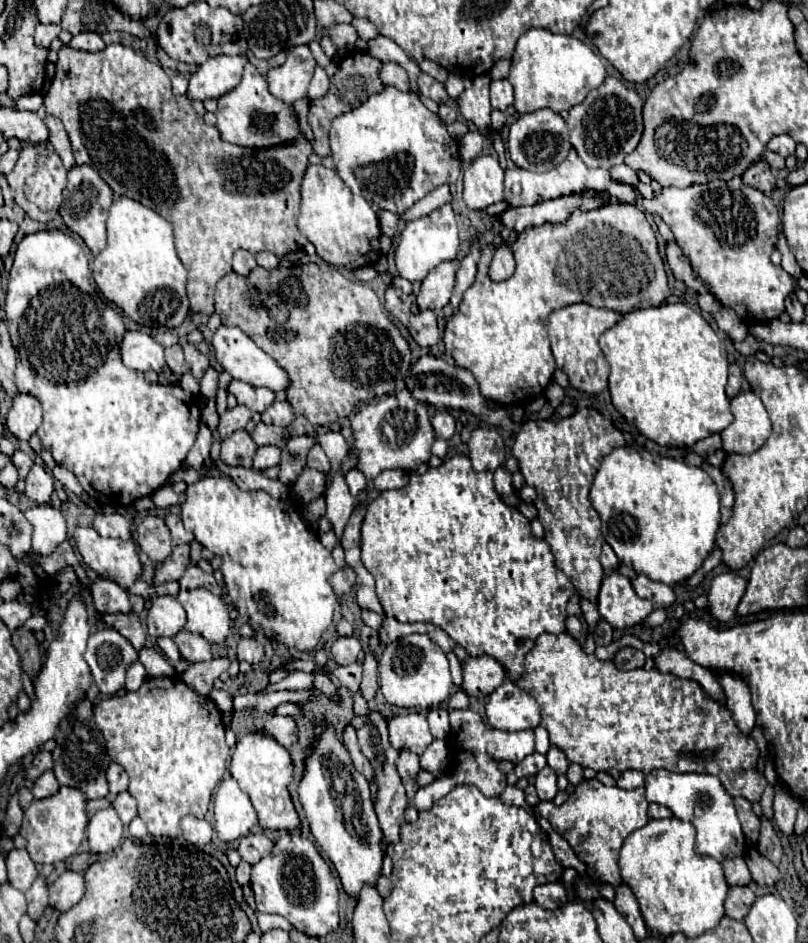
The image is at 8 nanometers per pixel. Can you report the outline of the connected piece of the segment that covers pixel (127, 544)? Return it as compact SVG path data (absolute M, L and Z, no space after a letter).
M78 527L74 541L84 563L100 577L108 577L124 589L130 589L140 577L142 563L134 541L104 539L92 527Z

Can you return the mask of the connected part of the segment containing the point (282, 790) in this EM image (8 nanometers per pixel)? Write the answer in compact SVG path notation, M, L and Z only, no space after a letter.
M264 731L248 733L242 739L238 739L234 753L232 753L232 763L230 763L230 775L240 783L240 787L250 795L252 805L262 811L262 821L258 825L262 829L286 829L294 831L300 825L298 813L294 809L288 785L292 783L292 757L286 747L282 747L276 739L272 739Z

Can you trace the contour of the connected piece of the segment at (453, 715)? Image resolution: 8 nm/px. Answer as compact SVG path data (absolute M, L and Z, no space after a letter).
M454 709L450 711L450 725L452 725L452 733L448 737L448 743L452 747L454 753L454 771L444 775L442 779L436 779L434 783L420 787L416 791L416 797L412 801L412 805L418 811L428 811L432 809L432 805L442 799L444 795L448 795L454 787L458 785L476 785L484 795L488 797L498 797L504 789L506 789L506 775L498 769L498 761L508 759L512 763L520 763L526 755L534 753L534 731L526 729L526 731L498 731L498 729L490 729L484 725L482 717L470 709Z

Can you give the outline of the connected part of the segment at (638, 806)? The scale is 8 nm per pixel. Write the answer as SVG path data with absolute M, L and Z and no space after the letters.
M586 779L580 785L576 785L576 791L564 801L560 807L552 805L552 801L540 802L532 807L536 818L544 817L550 821L552 829L564 837L580 861L586 863L588 875L610 883L618 887L622 883L620 879L620 867L618 867L618 855L622 841L638 827L644 827L648 823L648 801L644 799L644 789L620 789L616 785L606 787L598 779Z

